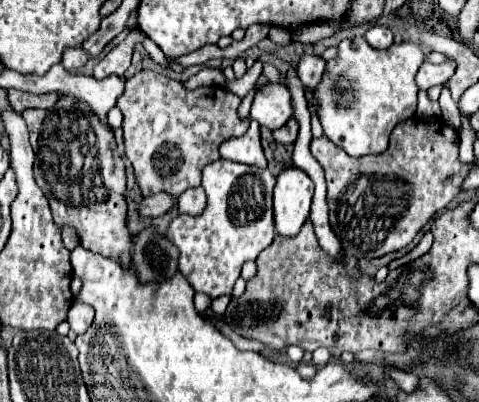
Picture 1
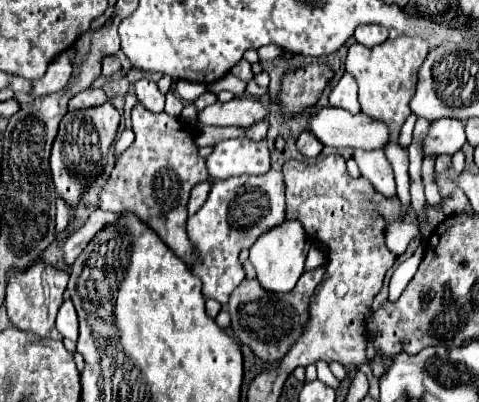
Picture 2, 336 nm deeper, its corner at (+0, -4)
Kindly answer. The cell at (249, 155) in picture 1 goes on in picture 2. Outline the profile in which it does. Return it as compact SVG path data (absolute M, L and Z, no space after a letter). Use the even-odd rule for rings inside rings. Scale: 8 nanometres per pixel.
M233 138L213 146L213 152L207 156L207 172L213 180L225 180L241 174L265 174L269 170L269 148L267 142L253 142L249 138Z

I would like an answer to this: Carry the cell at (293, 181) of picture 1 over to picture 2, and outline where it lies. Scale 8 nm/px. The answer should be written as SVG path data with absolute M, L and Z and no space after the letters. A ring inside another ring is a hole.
M287 220L281 226L269 230L251 246L249 260L257 270L257 280L263 286L263 290L273 292L273 294L287 294L295 288L299 276L303 274L303 264L309 252L309 240L305 236L303 226L297 220Z

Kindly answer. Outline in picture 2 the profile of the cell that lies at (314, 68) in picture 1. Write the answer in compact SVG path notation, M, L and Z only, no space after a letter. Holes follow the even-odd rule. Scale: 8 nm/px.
M343 74L343 78L337 82L337 86L331 90L331 96L329 96L329 102L331 106L335 108L343 108L351 114L357 114L361 110L359 102L357 102L357 82L351 74Z

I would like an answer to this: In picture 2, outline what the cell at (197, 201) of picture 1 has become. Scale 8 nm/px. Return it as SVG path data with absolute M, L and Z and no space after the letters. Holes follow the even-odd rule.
M209 180L193 186L193 190L191 190L191 198L189 198L189 214L195 214L195 212L203 206L203 202L207 200L209 188L211 188L211 182L209 182Z

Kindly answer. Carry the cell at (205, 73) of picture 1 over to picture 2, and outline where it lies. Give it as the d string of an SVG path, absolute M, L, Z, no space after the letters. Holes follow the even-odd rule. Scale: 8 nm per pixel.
M137 80L135 82L135 96L147 110L163 112L165 96L157 90L155 82L151 82L151 80Z

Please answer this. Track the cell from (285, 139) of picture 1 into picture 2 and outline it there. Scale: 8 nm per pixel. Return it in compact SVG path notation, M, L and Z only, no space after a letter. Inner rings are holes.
M303 132L299 136L299 140L297 140L297 150L307 158L317 158L321 154L321 150L323 150L323 144L315 138L315 134Z

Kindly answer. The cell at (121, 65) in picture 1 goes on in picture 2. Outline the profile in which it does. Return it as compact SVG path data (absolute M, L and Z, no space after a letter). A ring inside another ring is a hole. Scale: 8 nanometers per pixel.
M89 88L85 92L75 94L69 100L69 112L71 110L81 110L81 108L93 108L93 106L101 106L103 102L107 102L107 96L101 88Z

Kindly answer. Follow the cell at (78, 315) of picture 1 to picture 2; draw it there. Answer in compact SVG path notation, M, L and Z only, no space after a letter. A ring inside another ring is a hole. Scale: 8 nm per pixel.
M65 300L63 306L59 308L59 314L57 314L57 330L65 338L77 342L77 314L75 314L75 306L73 306L71 300Z

